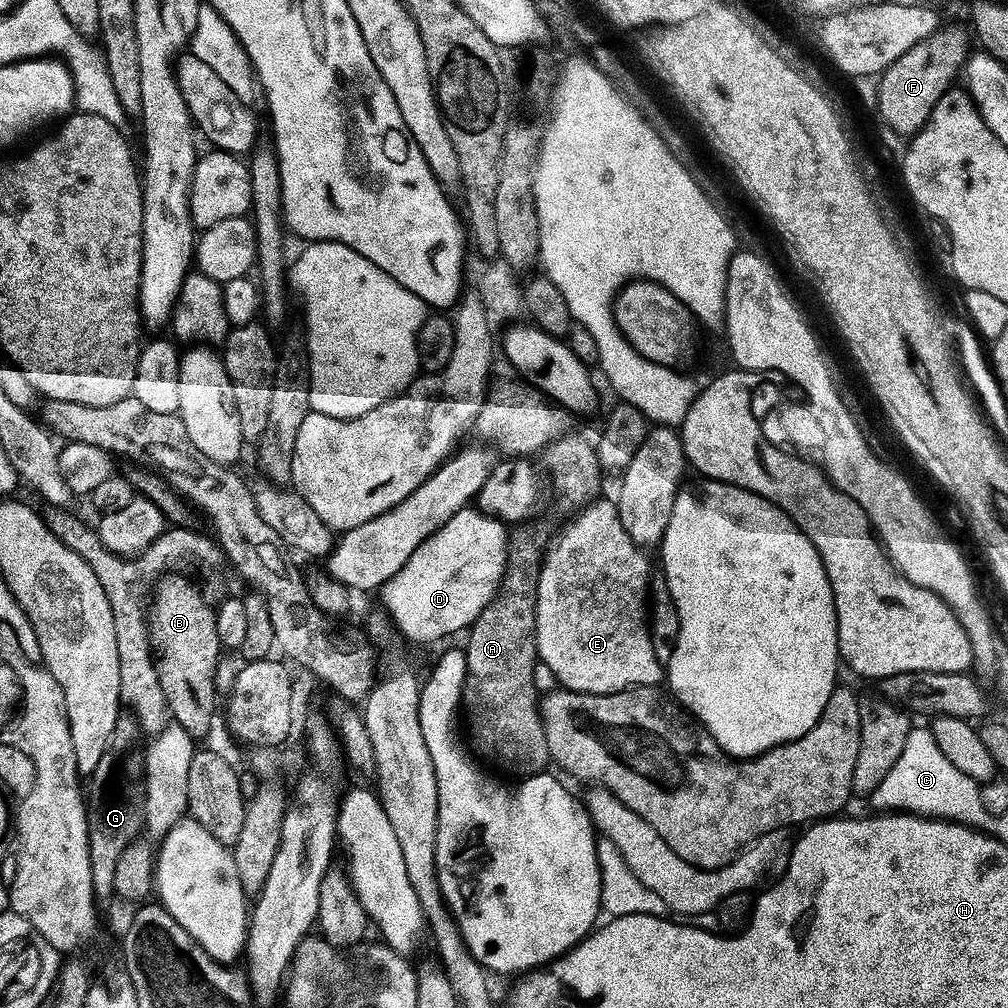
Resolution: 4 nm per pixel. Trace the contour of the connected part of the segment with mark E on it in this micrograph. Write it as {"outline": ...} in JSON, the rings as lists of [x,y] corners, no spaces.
{"outline":[[[597,499],[575,517],[576,520],[547,549],[546,559],[540,565],[540,581],[536,587],[536,650],[539,659],[560,679],[559,683],[570,692],[589,692],[590,694],[610,694],[623,688],[634,688],[637,684],[659,685],[662,680],[662,666],[654,654],[654,646],[650,642],[648,622],[650,619],[650,567],[649,553],[640,548],[626,534],[625,527],[618,518],[618,510],[611,499]]]}

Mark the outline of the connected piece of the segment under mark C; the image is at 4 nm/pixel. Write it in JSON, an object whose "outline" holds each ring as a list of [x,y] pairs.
{"outline":[[[913,727],[906,738],[906,746],[894,762],[890,774],[870,794],[873,809],[907,810],[912,814],[931,816],[941,820],[954,820],[957,824],[966,824],[969,828],[979,829],[986,813],[980,797],[981,785],[971,780],[962,770],[958,770],[943,756],[942,750],[934,742],[927,727]]]}

